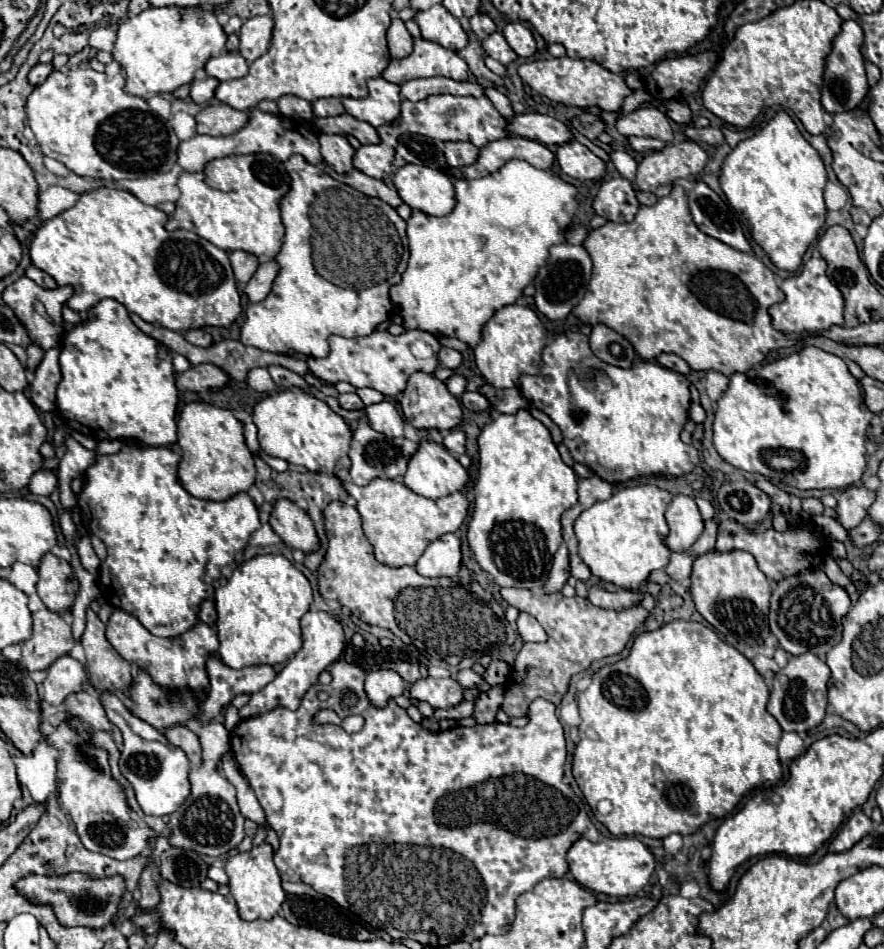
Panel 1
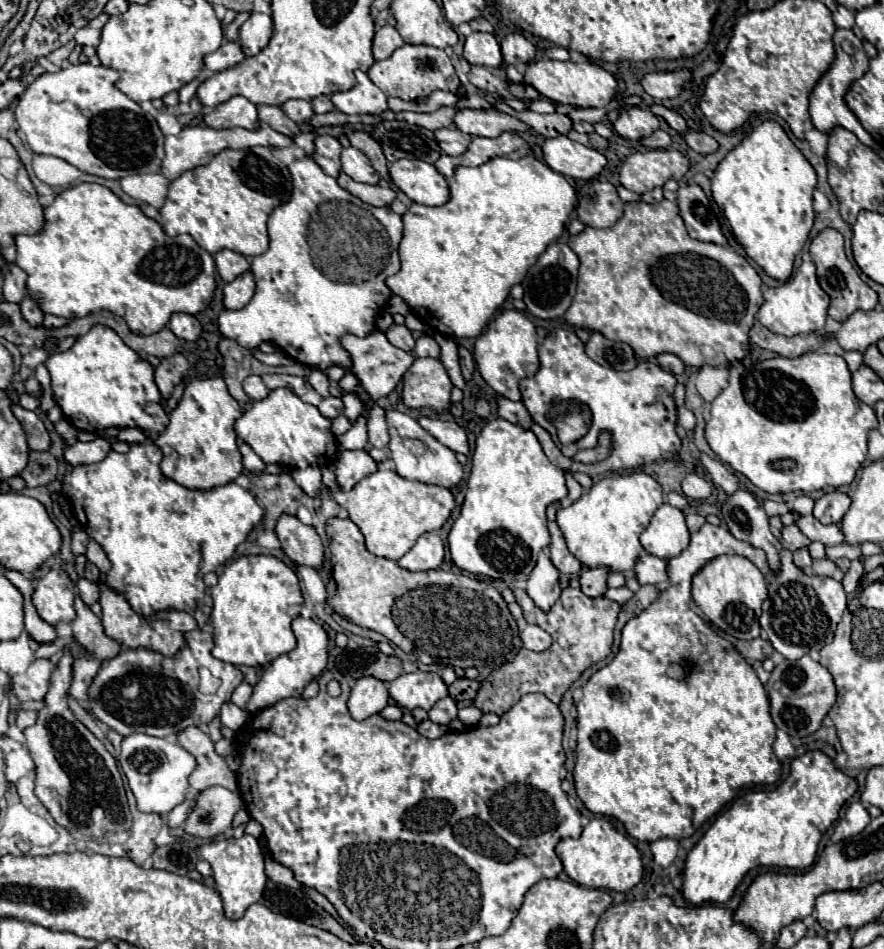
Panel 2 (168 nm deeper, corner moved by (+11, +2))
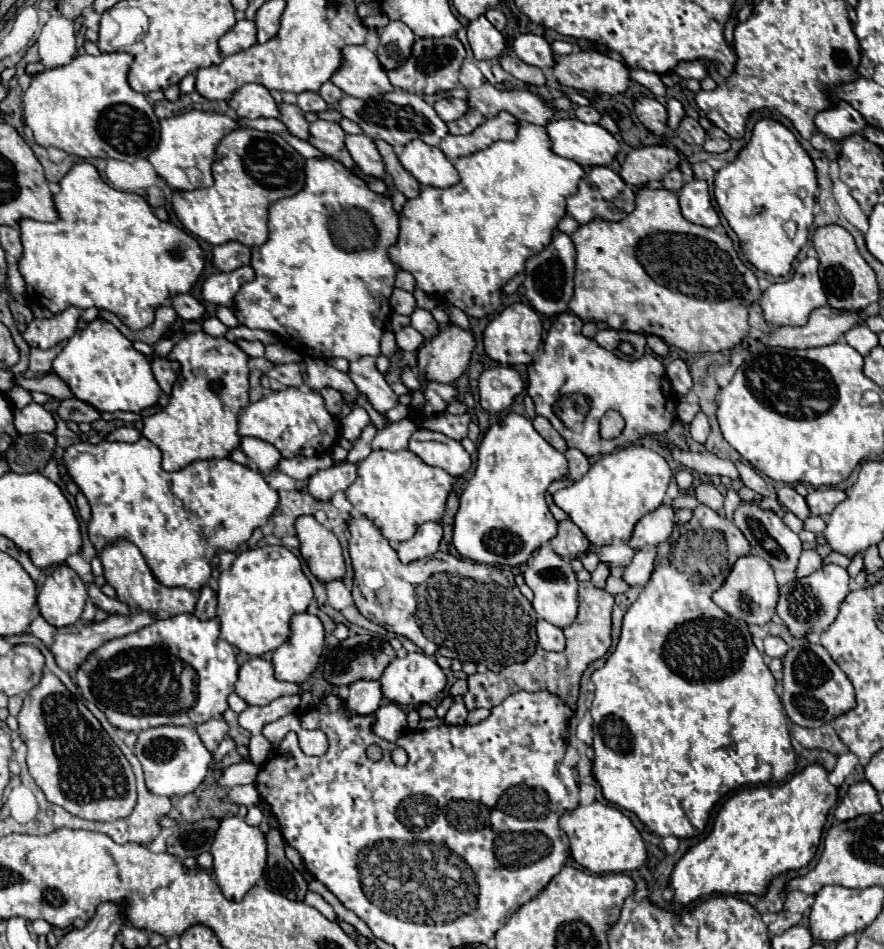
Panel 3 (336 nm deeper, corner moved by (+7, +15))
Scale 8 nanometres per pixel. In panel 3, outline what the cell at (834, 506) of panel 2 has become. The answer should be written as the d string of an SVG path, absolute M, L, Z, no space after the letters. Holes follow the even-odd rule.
M816 488L810 490L810 494L806 496L806 502L814 516L830 514L836 508L836 504L840 504L842 500L846 500L846 492L840 488L824 488L824 490Z

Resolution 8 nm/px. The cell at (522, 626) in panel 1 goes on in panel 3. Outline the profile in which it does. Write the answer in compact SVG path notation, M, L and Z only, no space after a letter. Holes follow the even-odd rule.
M538 620L536 622L536 634L538 634L538 644L544 650L554 650L560 652L564 648L564 634L558 626L546 622L546 620Z

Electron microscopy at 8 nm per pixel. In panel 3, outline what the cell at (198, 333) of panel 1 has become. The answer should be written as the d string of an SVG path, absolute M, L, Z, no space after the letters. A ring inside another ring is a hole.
M178 294L172 298L172 308L186 322L198 322L204 314L204 306L192 294Z

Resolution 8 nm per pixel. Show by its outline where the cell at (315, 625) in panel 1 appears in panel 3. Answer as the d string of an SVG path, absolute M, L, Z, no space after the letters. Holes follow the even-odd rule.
M302 612L292 616L290 638L274 650L272 666L276 680L306 682L324 650L324 626L318 616Z

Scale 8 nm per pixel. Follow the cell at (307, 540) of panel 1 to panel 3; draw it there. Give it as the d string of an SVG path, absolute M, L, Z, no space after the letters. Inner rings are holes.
M298 516L296 536L300 540L300 554L306 560L310 572L326 582L344 576L344 558L338 538L312 516Z

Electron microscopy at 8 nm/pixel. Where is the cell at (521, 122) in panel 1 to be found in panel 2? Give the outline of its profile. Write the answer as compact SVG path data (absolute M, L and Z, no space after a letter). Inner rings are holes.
M460 109L454 119L454 127L468 135L498 137L504 131L526 131L530 129L520 119L500 113L496 109Z

